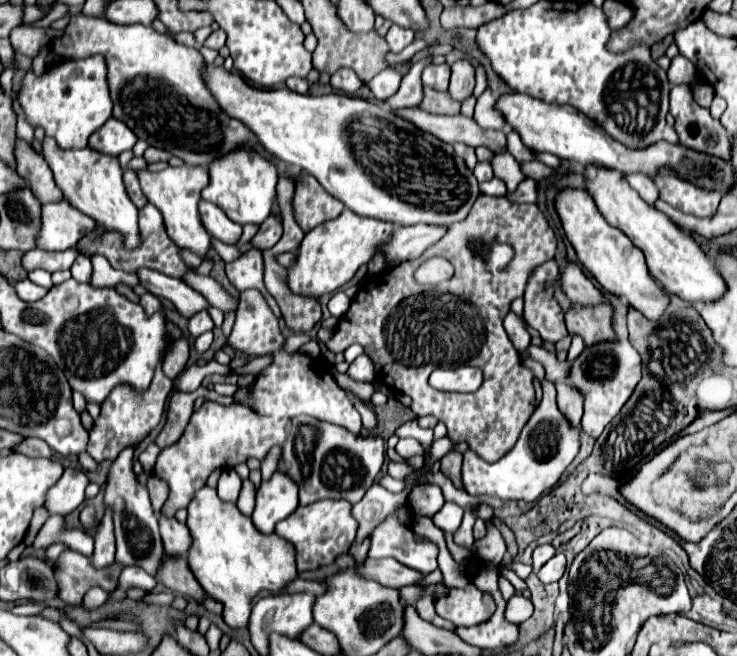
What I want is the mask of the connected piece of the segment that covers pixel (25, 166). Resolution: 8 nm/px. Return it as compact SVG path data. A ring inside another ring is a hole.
M18 138L14 146L14 158L16 158L16 172L30 184L30 190L42 204L62 200L62 190L54 184L50 166L28 142Z

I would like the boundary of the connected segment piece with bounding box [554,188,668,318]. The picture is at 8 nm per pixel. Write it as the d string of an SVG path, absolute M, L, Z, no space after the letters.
M562 188L554 200L566 238L576 250L580 264L600 282L600 286L616 296L624 296L630 306L638 308L648 318L658 318L668 306L668 296L652 280L642 252L618 230L612 228L598 212L592 196L586 190Z

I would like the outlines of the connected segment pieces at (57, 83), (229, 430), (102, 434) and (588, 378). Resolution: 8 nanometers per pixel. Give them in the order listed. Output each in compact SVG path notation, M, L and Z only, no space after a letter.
M90 56L76 62L62 60L60 66L46 70L42 76L34 76L34 72L28 70L18 102L22 104L28 122L32 126L42 126L46 136L56 138L60 148L86 148L90 134L112 116L106 62L102 56Z
M204 402L200 410L192 412L180 440L160 450L154 474L166 480L170 486L168 502L160 512L164 516L174 516L178 508L186 508L194 492L206 484L206 478L214 468L232 468L234 464L246 462L248 456L264 460L268 450L276 444L284 450L278 470L286 472L294 478L294 482L298 482L302 506L324 498L348 500L352 504L362 500L366 490L374 484L386 452L380 436L356 436L342 426L314 420L310 416L306 416L304 424L300 418L276 420L262 416L240 404L220 406L214 402Z
M162 362L156 366L152 384L146 390L134 390L128 384L118 384L100 406L100 416L94 420L92 430L88 432L86 452L96 460L114 460L122 448L132 446L146 438L154 428L160 426L164 416L164 404L172 390L172 380L162 372Z
M600 342L586 348L578 360L572 364L570 370L570 384L582 388L586 402L584 402L584 416L582 416L582 430L598 438L604 426L620 412L626 400L632 396L636 384L640 382L640 356L638 352L624 342Z

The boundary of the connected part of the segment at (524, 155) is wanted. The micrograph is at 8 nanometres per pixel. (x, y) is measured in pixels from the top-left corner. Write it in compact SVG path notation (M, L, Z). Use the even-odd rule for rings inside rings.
M504 128L504 130L506 130L506 138L508 138L508 152L510 152L518 162L522 162L522 160L534 160L532 150L526 150L526 148L524 148L520 136L518 136L512 128Z

